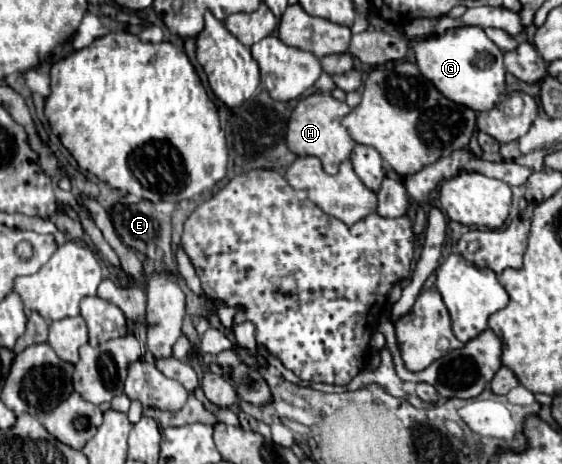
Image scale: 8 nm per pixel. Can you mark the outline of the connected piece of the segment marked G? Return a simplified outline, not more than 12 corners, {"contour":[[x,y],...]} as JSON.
{"contour":[[481,27],[411,41],[447,99],[489,111],[505,91],[501,49]]}

